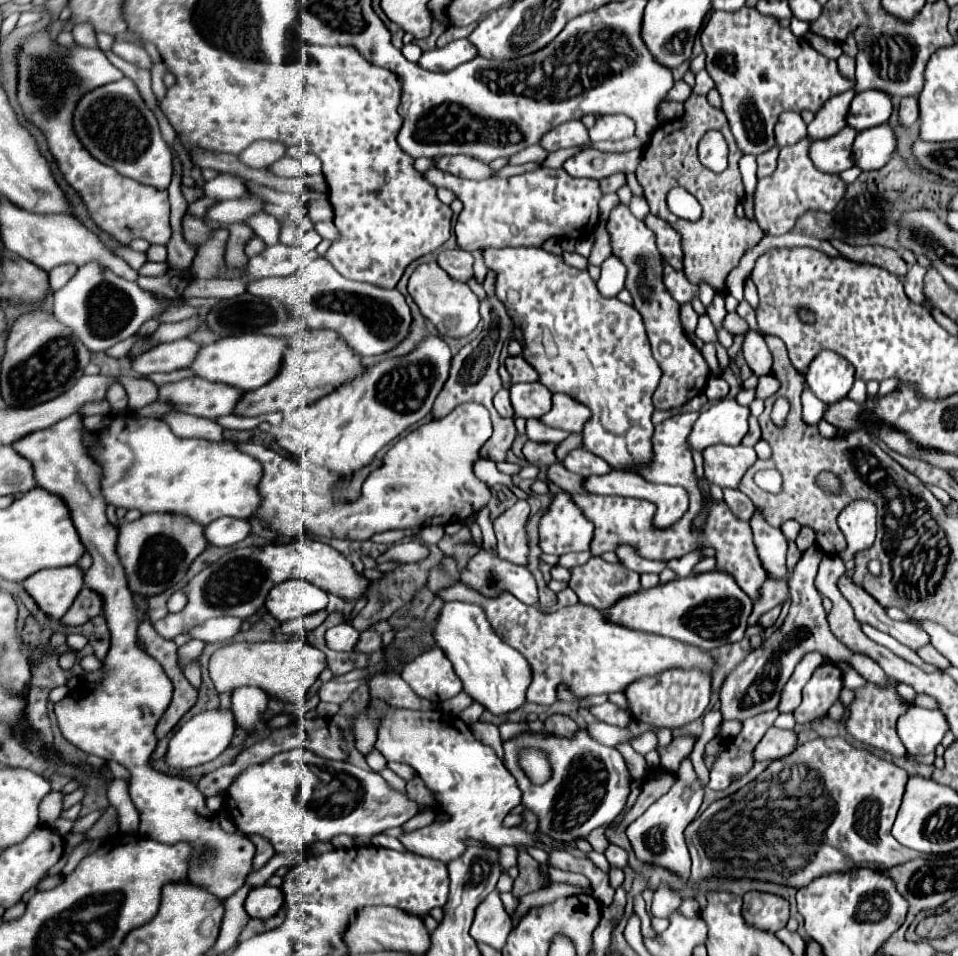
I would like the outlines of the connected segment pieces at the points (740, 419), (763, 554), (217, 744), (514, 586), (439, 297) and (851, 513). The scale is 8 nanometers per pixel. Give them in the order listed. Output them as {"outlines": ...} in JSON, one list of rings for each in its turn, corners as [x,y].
{"outlines":[[[[720,399],[710,409],[702,411],[688,435],[690,451],[702,451],[710,445],[740,445],[748,431],[750,409],[738,405],[734,399]]],[[[758,511],[752,517],[750,527],[754,533],[754,545],[758,549],[758,557],[764,569],[768,569],[768,577],[784,579],[788,575],[788,569],[786,569],[786,547],[788,545],[786,545],[784,533],[776,527],[770,527]]],[[[206,711],[200,713],[196,717],[192,717],[190,721],[186,721],[170,739],[168,743],[168,751],[166,751],[166,765],[172,769],[190,769],[202,763],[208,763],[212,759],[216,759],[232,741],[234,735],[234,715],[232,711]]],[[[486,549],[478,551],[472,557],[468,569],[462,571],[460,579],[488,597],[496,597],[500,591],[510,591],[514,597],[524,601],[524,605],[538,603],[536,581],[530,571],[522,565],[502,561]]],[[[436,261],[432,263],[422,263],[416,267],[416,271],[412,273],[410,281],[408,281],[408,293],[412,295],[414,303],[420,307],[422,315],[434,323],[434,327],[438,329],[440,335],[444,337],[466,337],[470,335],[478,321],[480,321],[480,313],[478,313],[478,297],[470,291],[470,287],[462,281],[452,279]]],[[[870,499],[848,503],[838,515],[838,527],[842,529],[848,547],[842,551],[842,561],[850,561],[856,551],[868,549],[876,537],[876,505]]]]}

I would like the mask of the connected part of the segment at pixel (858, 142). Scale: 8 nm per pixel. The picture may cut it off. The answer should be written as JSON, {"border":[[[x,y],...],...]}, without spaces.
{"border":[[[888,125],[872,127],[858,133],[858,137],[854,139],[852,161],[862,171],[880,169],[882,165],[886,165],[894,149],[896,149],[896,139]]]}

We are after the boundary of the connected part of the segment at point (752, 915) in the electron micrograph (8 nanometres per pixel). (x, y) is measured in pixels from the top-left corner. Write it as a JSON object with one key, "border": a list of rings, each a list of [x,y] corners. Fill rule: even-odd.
{"border":[[[750,891],[744,895],[744,921],[754,929],[764,929],[766,933],[776,933],[788,923],[788,901],[776,895]]]}

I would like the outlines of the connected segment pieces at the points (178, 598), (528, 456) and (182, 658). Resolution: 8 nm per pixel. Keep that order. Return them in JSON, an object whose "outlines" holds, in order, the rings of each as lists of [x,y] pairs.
{"outlines":[[[[178,589],[178,591],[172,593],[172,597],[168,599],[168,609],[170,609],[170,613],[176,613],[176,611],[184,609],[186,603],[188,603],[188,595],[186,595],[186,591],[184,591],[184,589]]],[[[526,441],[522,453],[524,453],[524,459],[528,463],[534,463],[534,465],[552,465],[556,461],[556,455],[554,455],[554,443],[534,443],[534,441]]],[[[192,639],[186,645],[178,647],[178,665],[180,665],[180,669],[184,669],[188,663],[196,661],[200,657],[202,649],[204,649],[204,641],[198,641],[198,639]]]]}

